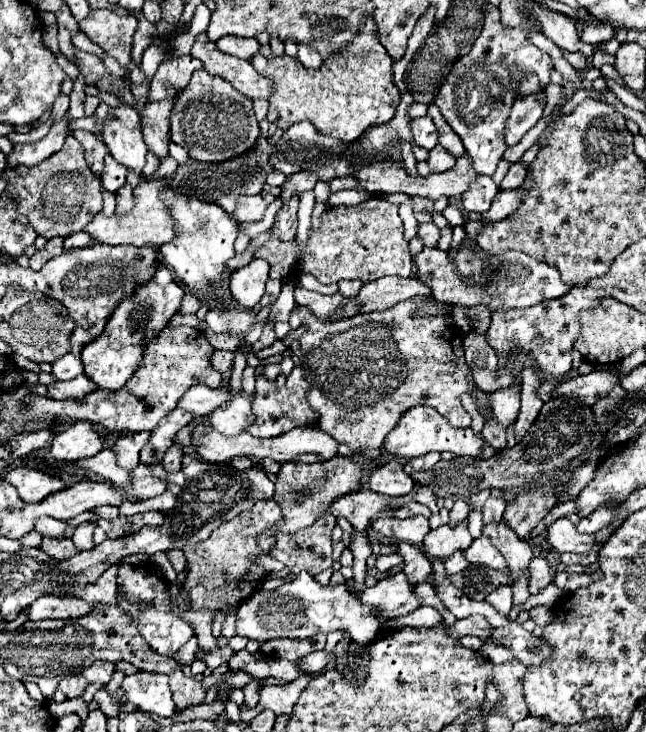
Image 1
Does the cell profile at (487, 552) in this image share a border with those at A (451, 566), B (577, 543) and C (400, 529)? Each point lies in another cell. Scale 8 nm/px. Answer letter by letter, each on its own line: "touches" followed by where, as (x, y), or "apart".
A: touches (465, 557)
B: apart
C: apart

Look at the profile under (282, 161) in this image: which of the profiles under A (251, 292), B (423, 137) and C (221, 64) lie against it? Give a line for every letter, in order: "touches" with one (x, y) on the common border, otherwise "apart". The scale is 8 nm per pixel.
A: apart
B: touches (414, 138)
C: apart

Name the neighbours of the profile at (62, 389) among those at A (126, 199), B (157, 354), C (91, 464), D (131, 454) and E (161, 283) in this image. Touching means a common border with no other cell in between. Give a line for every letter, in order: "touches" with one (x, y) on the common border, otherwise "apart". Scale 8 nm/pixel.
A: apart
B: touches (71, 400)
C: apart
D: apart
E: touches (91, 380)

